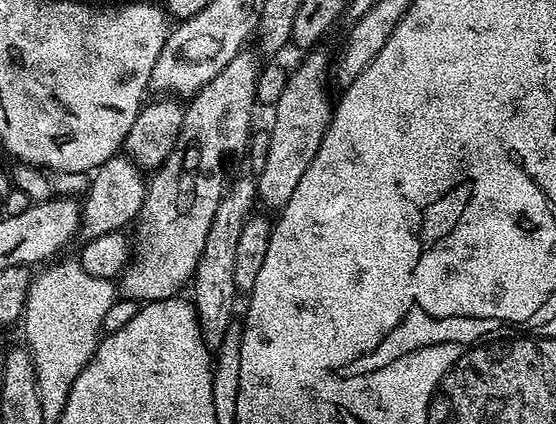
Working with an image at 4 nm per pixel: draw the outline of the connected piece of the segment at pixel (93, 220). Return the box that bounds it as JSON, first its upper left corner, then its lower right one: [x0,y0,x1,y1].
[79,155,145,245]

